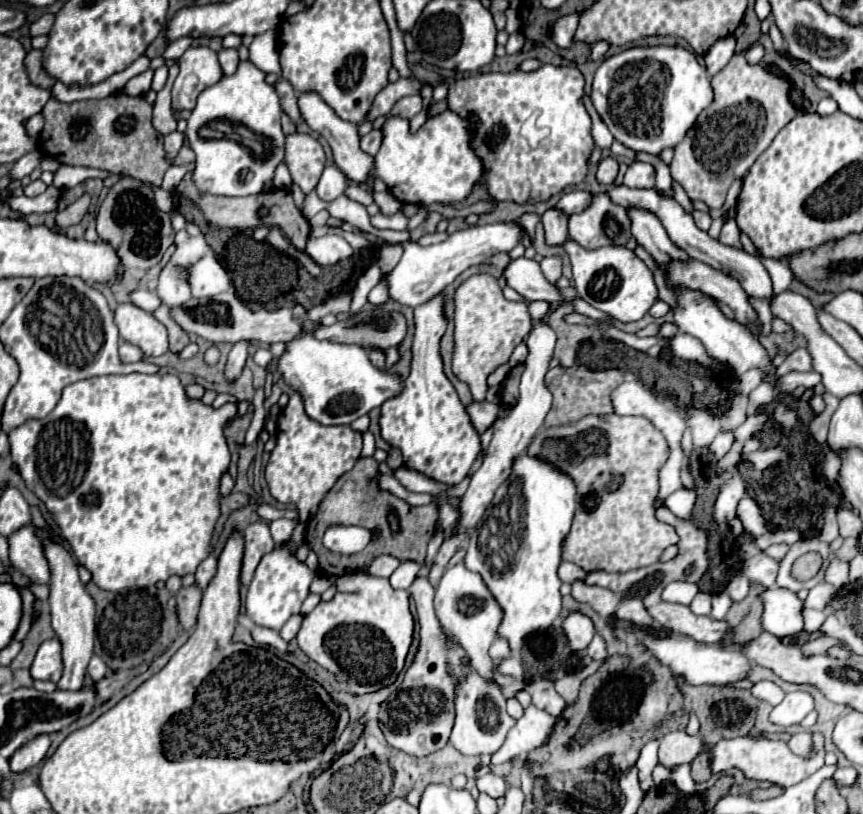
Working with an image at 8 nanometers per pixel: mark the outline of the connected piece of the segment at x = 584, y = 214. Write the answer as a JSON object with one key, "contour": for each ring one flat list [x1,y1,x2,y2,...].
{"contour":[[596,193,584,211,570,215,568,237,584,249,626,245,632,237,630,219,626,209,614,203,608,193]]}

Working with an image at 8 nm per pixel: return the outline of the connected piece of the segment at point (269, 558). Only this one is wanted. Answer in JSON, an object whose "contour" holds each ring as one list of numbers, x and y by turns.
{"contour":[[300,523,294,529,292,539,288,543,276,547,266,557,262,557,262,561,260,561,256,573,254,573,254,579,252,579,252,583,248,587,248,595,246,595,246,615,260,627,280,631,282,625,294,613,300,613,300,605,308,597,308,587,314,579,314,573,304,563,300,563,296,557,292,557,290,551,288,551,290,543,304,541,304,529,306,529,304,523]]}

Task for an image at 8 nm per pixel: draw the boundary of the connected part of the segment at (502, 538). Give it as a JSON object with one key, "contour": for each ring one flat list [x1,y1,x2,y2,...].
{"contour":[[522,453,514,459,510,477,498,487,482,521,470,535,464,563,470,571,482,575,498,605,504,609,498,633,508,639,514,653,522,649,526,635,548,629,560,613,562,583,558,579,558,567,562,561,562,545,570,533,578,505,578,489,570,475,538,455]]}

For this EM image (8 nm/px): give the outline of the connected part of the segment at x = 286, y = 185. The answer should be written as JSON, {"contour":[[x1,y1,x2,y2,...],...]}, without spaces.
{"contour":[[278,165,276,167,276,173,274,173,274,187,276,189,290,189,292,187,292,179,290,179,290,173,284,165]]}

